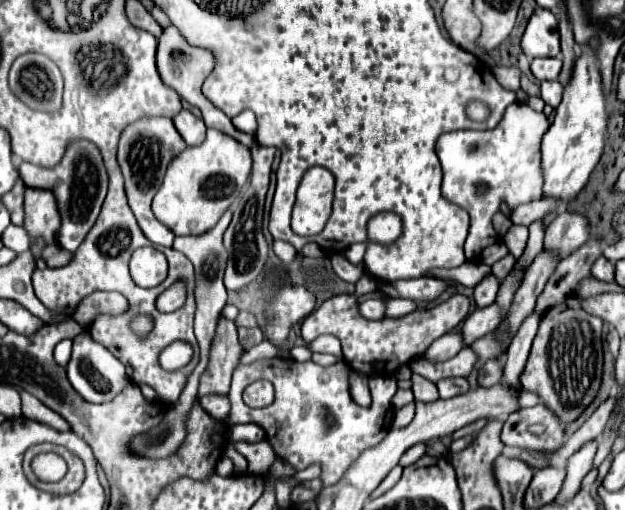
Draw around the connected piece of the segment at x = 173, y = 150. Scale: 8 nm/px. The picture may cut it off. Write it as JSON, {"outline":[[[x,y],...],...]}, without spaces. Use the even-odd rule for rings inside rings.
{"outline":[[[145,116],[133,124],[129,124],[119,140],[119,166],[125,178],[125,194],[129,200],[129,206],[143,230],[143,234],[159,246],[171,246],[175,234],[161,224],[153,212],[151,212],[151,200],[157,192],[157,188],[163,182],[165,176],[165,166],[169,164],[171,158],[175,158],[187,144],[179,136],[179,132],[173,126],[171,118],[165,116]]]}

